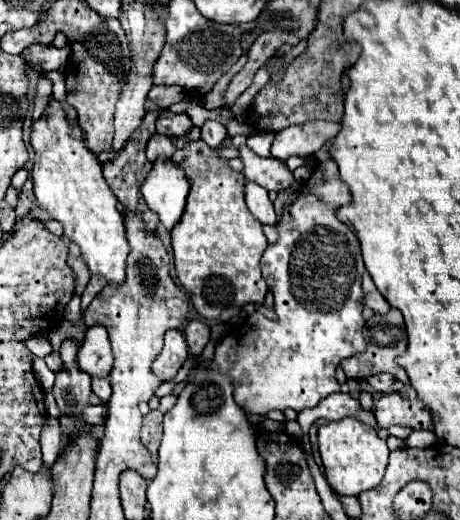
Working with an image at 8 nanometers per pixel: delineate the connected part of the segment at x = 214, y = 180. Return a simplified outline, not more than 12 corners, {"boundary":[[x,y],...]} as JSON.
{"boundary":[[202,139],[172,161],[192,185],[172,229],[204,319],[262,305],[262,223],[246,177]]}

